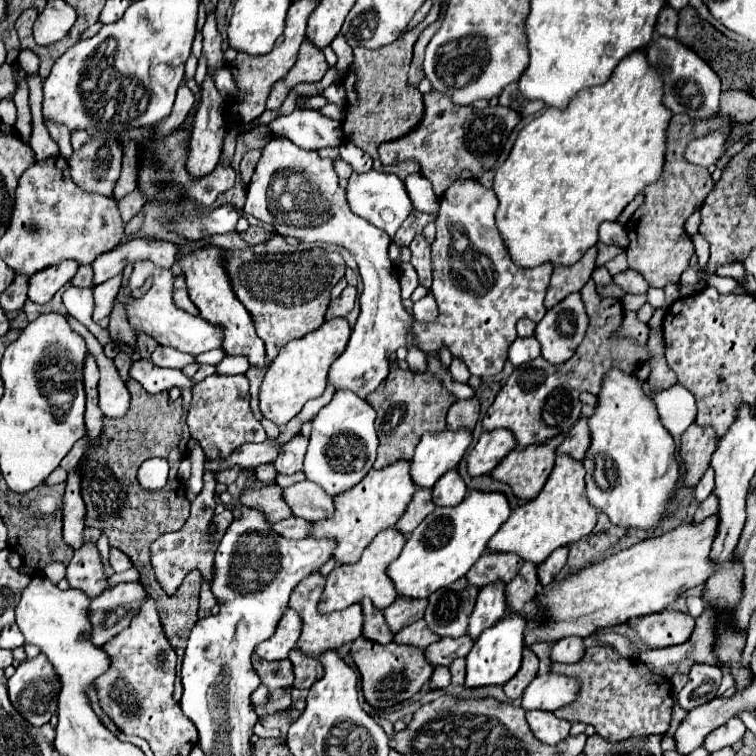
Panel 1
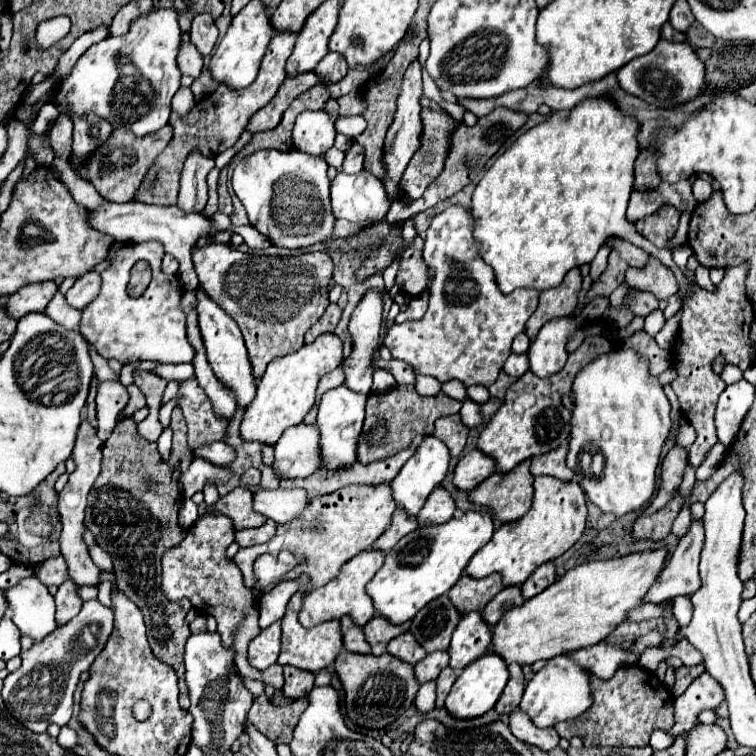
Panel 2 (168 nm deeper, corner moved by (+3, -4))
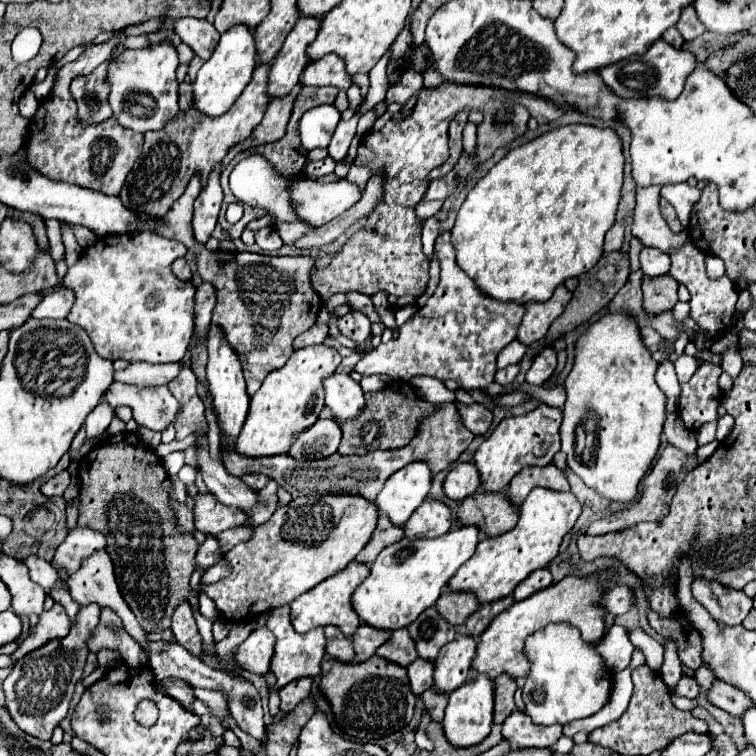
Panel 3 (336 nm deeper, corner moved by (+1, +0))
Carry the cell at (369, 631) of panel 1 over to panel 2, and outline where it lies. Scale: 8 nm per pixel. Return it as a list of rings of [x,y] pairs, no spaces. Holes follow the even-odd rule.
[[[341,617],[341,631],[343,631],[343,647],[353,653],[371,653],[371,645],[365,639],[363,627],[355,625],[351,617]]]

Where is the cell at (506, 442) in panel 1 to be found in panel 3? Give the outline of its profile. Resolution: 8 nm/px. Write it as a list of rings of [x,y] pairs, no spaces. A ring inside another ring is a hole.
[[[457,463],[443,481],[443,491],[453,501],[463,501],[479,487],[479,473],[473,463]]]

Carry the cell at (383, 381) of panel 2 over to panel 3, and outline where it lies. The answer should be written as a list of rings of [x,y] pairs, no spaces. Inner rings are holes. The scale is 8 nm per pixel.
[[[333,373],[323,381],[323,385],[325,385],[325,405],[333,411],[335,421],[345,421],[361,413],[365,397],[359,383],[355,383],[349,375]]]

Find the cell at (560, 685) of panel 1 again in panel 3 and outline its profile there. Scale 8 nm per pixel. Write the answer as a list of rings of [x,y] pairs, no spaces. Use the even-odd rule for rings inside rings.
[[[547,625],[545,629],[535,631],[525,641],[525,657],[529,657],[531,669],[523,687],[523,701],[527,707],[527,715],[537,725],[565,725],[577,719],[591,717],[599,709],[605,707],[609,701],[609,689],[611,689],[611,673],[605,667],[603,657],[597,653],[597,647],[593,643],[587,643],[581,639],[581,633],[573,629],[571,625]]]

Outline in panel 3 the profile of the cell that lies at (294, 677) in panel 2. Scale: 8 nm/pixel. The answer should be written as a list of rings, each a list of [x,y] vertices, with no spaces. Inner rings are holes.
[[[301,679],[293,681],[293,685],[285,685],[285,689],[279,691],[281,697],[279,709],[283,713],[291,713],[305,697],[309,697],[309,691],[311,691],[311,679]]]

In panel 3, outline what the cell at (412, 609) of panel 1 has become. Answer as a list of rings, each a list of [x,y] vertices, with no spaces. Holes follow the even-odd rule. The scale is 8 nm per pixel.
[[[359,625],[359,629],[353,635],[353,649],[355,649],[353,663],[361,663],[361,661],[367,661],[369,657],[373,657],[377,647],[381,643],[385,643],[389,639],[389,635],[391,635],[389,631],[377,633],[377,629],[369,629],[369,625]]]

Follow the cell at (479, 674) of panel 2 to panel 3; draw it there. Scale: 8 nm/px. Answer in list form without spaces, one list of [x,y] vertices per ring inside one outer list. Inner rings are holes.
[[[477,677],[471,683],[465,683],[461,689],[455,689],[449,693],[449,705],[445,709],[443,719],[443,731],[447,741],[453,747],[473,747],[479,745],[483,739],[487,739],[491,731],[491,719],[493,719],[493,685],[489,677]]]

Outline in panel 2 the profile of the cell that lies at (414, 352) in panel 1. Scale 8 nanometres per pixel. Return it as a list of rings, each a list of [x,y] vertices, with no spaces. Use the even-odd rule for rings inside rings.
[[[375,357],[375,359],[373,359],[373,368],[374,370],[383,368],[390,371],[398,385],[413,385],[416,380],[416,374],[411,365],[403,361],[392,360],[387,362]]]

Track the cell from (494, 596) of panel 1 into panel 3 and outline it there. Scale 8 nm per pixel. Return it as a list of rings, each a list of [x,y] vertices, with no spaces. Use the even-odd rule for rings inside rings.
[[[457,635],[455,641],[443,645],[437,661],[433,661],[433,689],[439,693],[451,693],[467,681],[469,665],[475,657],[477,641],[473,637]]]

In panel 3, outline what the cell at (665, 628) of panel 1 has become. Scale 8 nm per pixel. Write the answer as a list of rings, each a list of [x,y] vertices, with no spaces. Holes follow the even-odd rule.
[[[701,665],[701,667],[695,671],[695,679],[697,679],[697,683],[699,683],[703,689],[711,689],[711,685],[713,685],[713,681],[715,681],[713,673],[709,673],[709,669],[705,669],[705,665]]]

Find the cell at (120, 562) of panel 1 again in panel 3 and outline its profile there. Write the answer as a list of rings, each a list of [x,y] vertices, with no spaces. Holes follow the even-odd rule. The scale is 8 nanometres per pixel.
[[[75,527],[67,533],[65,541],[59,545],[53,567],[55,569],[67,569],[67,573],[75,573],[79,569],[79,561],[95,553],[97,549],[105,547],[105,537],[99,531],[91,531],[87,527]]]

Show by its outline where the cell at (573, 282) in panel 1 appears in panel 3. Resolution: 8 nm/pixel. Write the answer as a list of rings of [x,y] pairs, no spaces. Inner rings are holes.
[[[559,285],[549,301],[541,303],[541,305],[529,303],[525,307],[525,315],[519,325],[517,341],[521,341],[523,345],[529,347],[531,343],[543,339],[549,331],[549,325],[561,315],[565,305],[569,303],[569,297],[571,297],[571,291],[567,291],[563,285]]]

